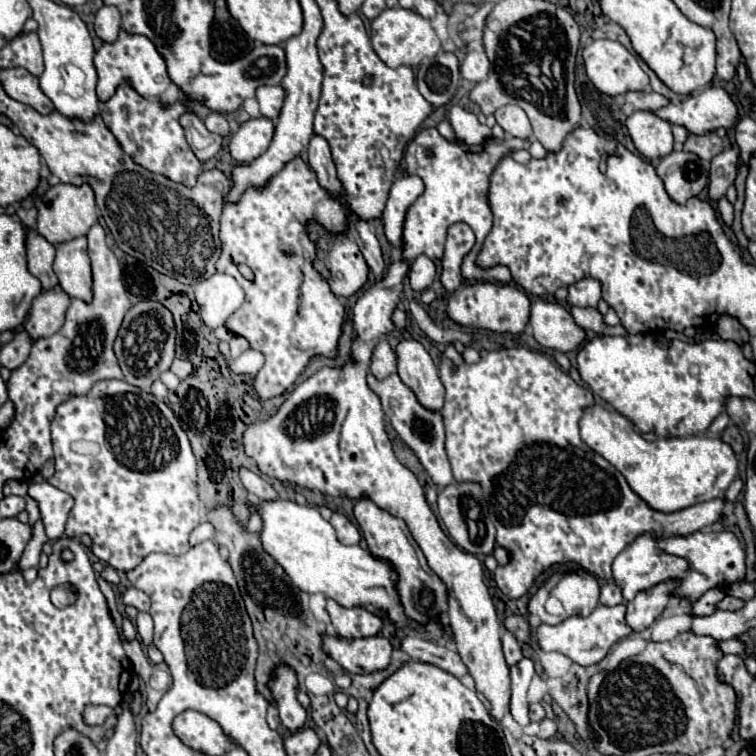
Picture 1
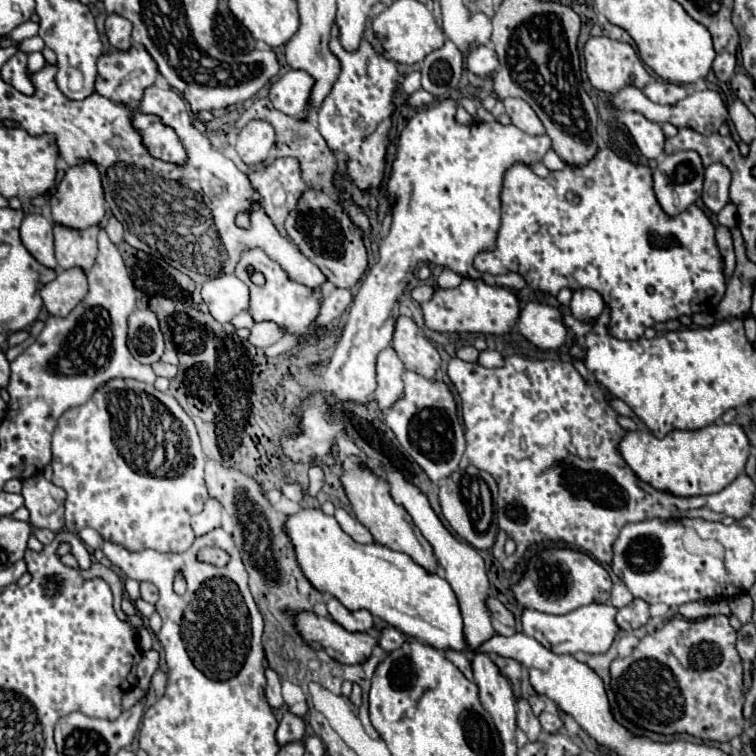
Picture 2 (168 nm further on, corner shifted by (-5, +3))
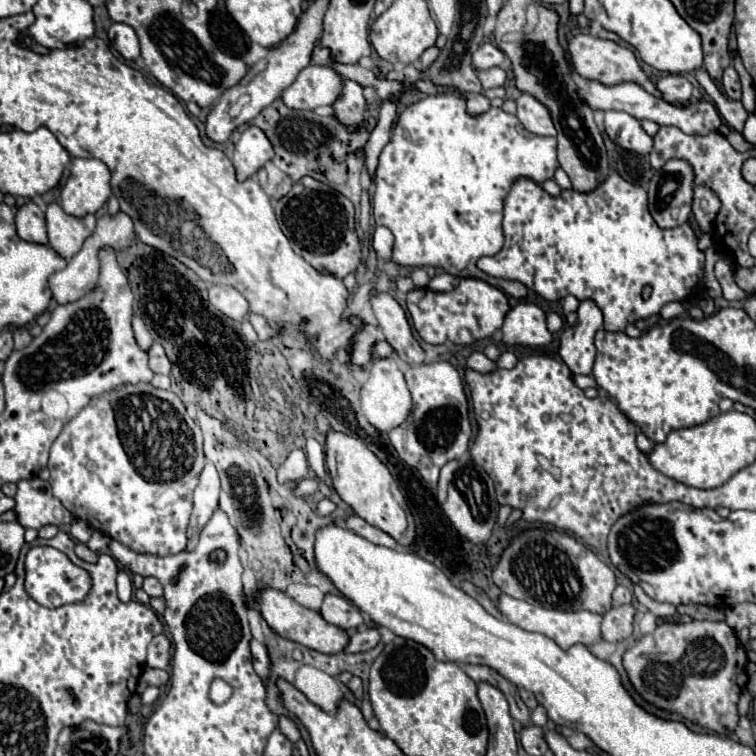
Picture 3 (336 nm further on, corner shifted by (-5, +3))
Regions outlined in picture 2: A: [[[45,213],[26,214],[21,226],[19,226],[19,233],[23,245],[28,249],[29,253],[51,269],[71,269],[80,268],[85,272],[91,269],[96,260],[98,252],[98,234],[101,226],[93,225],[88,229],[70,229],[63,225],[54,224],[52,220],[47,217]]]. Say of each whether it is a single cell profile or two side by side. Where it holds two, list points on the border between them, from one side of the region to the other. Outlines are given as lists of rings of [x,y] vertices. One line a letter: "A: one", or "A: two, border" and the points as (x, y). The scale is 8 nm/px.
A: two, border (54, 224), (52, 226), (53, 253), (58, 268)

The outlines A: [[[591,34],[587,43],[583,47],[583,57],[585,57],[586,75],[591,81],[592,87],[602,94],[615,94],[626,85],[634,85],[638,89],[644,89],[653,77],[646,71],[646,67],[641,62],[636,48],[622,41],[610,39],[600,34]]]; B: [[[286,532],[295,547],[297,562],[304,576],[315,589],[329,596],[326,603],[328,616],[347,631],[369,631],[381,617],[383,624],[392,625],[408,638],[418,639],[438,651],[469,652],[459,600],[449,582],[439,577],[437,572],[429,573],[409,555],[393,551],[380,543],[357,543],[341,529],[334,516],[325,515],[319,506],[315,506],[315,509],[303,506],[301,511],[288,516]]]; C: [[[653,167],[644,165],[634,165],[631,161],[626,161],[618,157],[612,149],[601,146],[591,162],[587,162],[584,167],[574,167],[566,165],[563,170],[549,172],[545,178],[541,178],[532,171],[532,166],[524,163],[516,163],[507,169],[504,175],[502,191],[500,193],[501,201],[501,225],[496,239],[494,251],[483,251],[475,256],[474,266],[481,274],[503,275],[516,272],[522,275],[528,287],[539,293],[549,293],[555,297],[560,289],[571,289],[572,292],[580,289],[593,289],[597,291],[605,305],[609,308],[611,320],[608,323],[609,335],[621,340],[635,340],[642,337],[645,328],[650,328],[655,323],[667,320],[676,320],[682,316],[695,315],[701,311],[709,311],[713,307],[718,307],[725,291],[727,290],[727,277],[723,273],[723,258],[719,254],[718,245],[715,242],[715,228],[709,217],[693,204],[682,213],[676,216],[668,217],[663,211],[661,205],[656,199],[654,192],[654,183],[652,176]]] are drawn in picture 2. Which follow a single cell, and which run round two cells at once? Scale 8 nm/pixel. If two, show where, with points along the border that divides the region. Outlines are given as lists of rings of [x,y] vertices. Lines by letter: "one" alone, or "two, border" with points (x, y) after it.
A: one
B: two, border (329, 596), (335, 596), (351, 610), (365, 609), (376, 619)
C: one

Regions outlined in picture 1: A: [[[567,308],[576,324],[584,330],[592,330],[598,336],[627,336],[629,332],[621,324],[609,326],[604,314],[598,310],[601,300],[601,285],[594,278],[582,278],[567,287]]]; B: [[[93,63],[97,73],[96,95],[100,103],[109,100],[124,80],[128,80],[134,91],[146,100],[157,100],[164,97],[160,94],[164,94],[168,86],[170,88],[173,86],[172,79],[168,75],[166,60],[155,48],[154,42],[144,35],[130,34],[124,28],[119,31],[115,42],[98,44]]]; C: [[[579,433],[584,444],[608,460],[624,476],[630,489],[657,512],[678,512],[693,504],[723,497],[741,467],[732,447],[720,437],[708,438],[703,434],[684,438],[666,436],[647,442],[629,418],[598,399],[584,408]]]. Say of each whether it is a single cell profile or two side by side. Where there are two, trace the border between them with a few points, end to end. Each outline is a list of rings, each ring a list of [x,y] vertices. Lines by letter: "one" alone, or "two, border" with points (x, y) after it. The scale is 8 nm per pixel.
A: two, border (567, 304), (581, 306), (595, 307)
B: one
C: one

